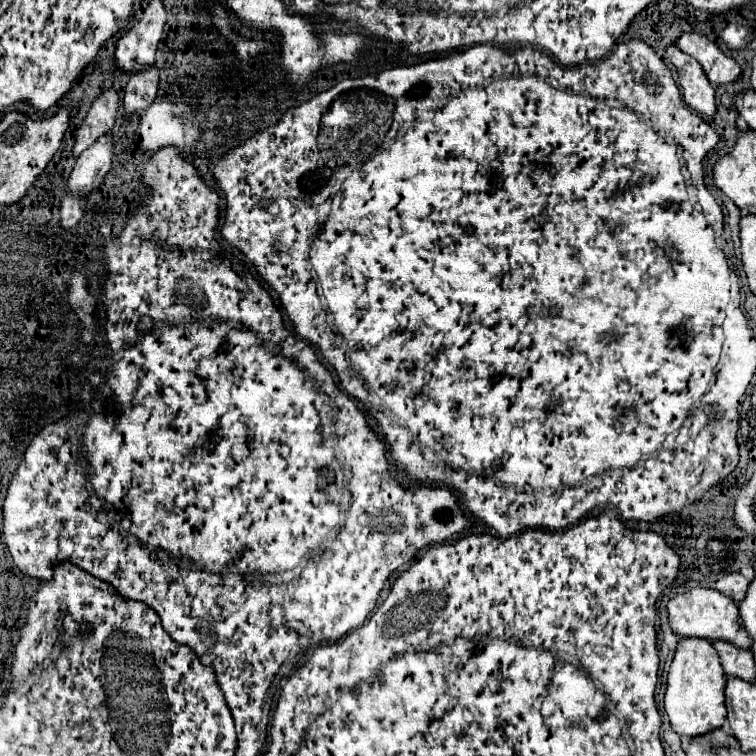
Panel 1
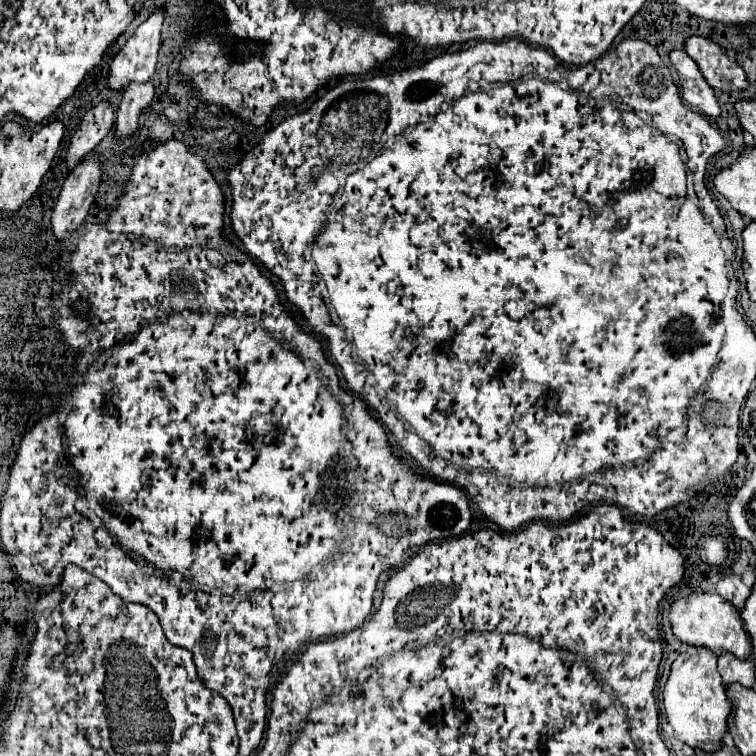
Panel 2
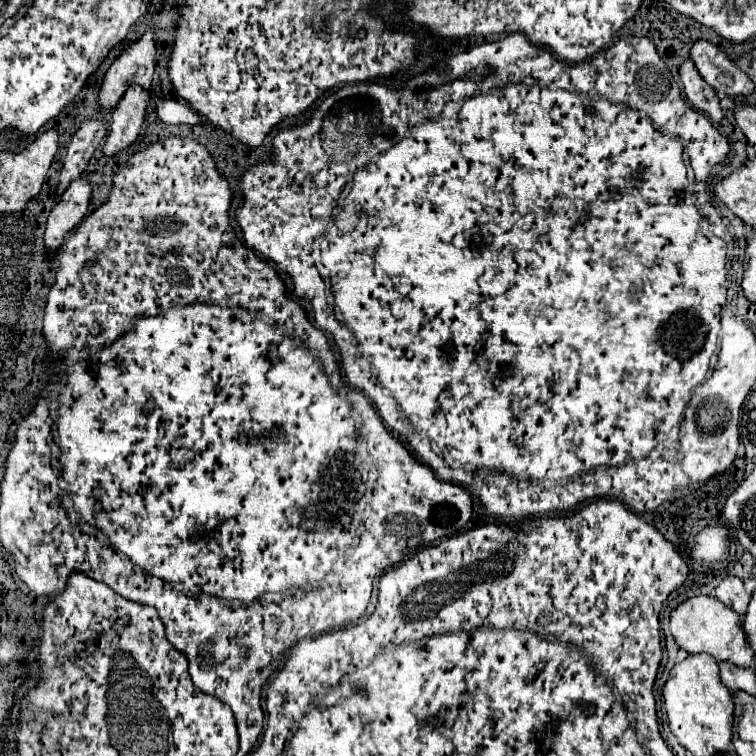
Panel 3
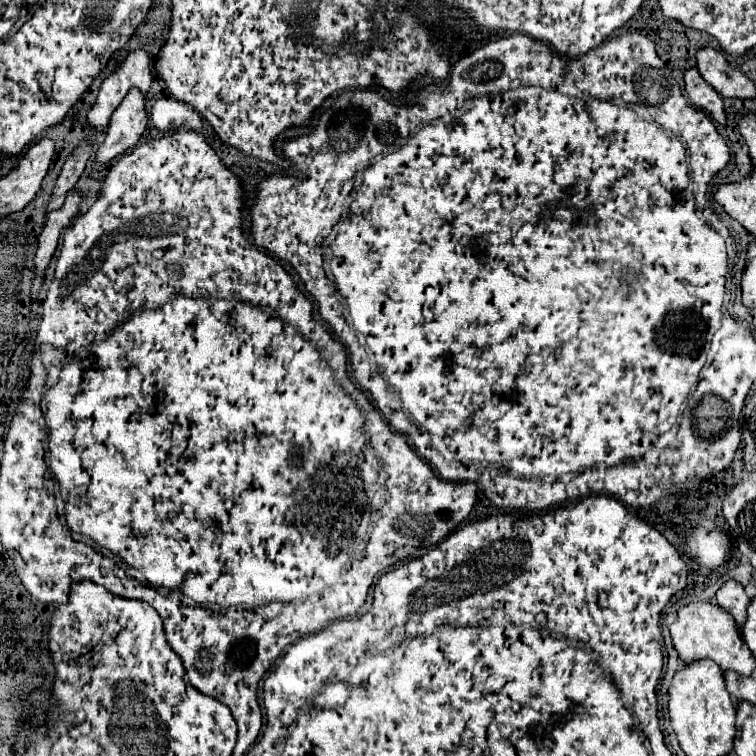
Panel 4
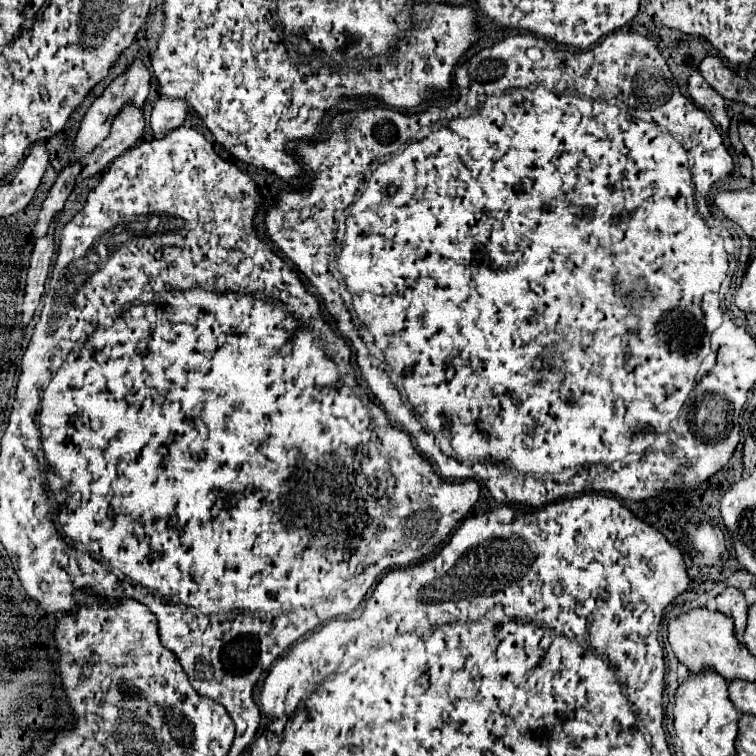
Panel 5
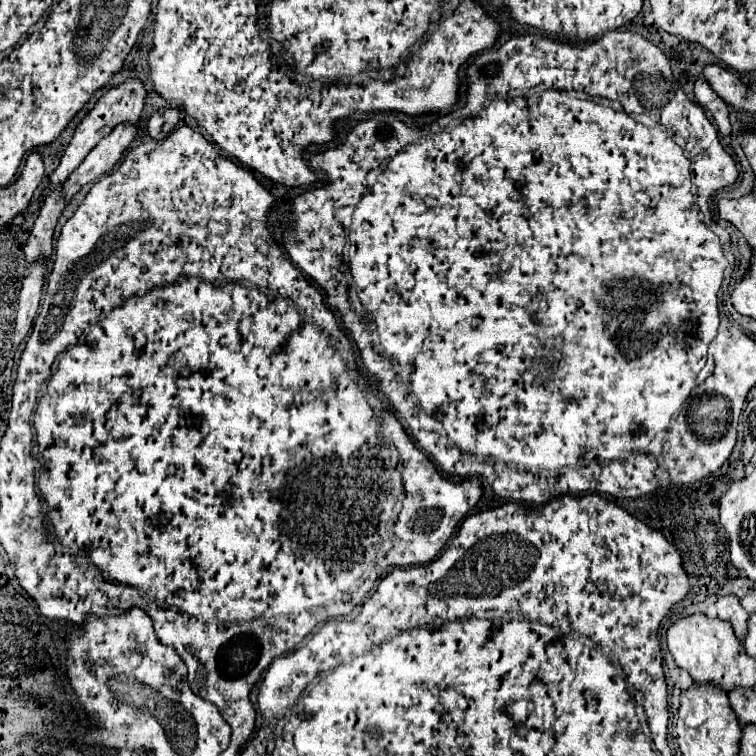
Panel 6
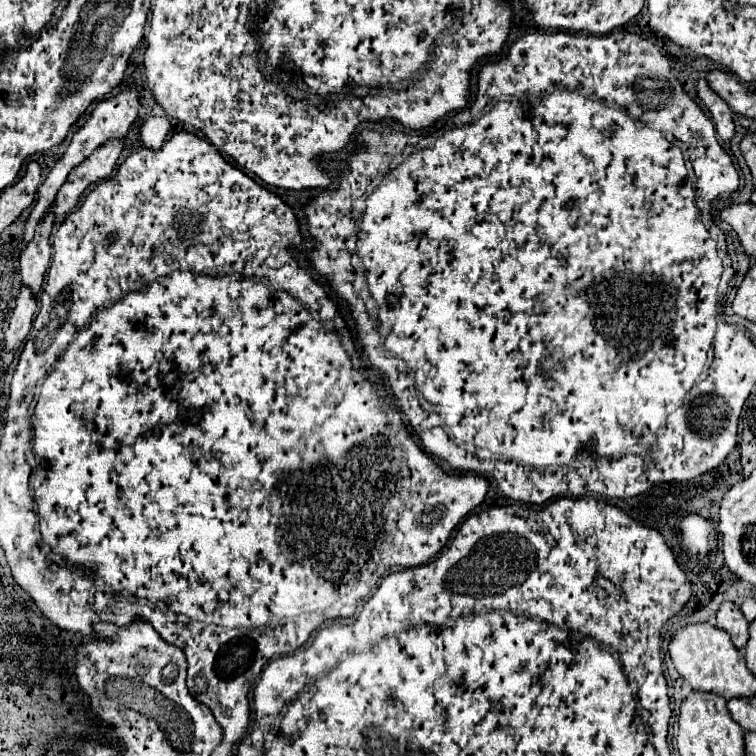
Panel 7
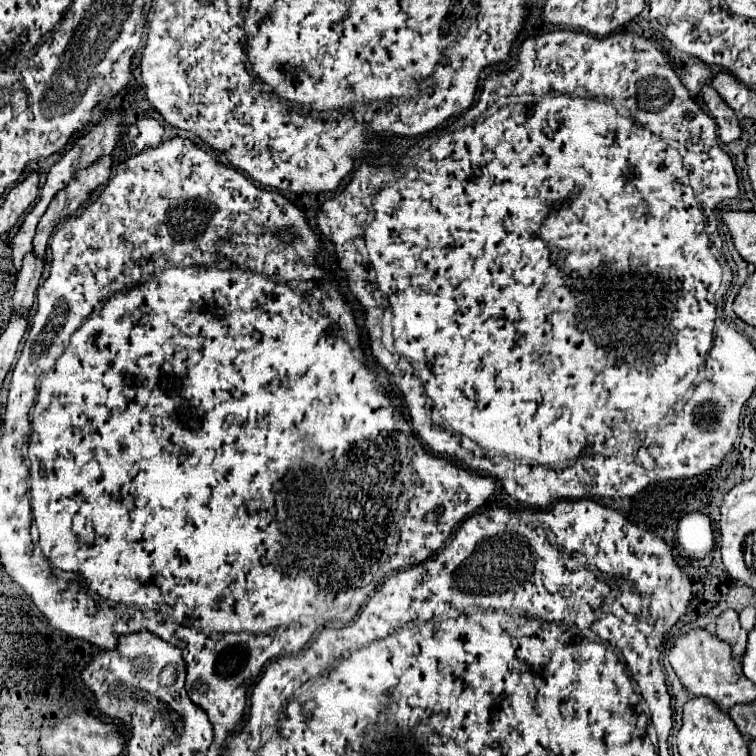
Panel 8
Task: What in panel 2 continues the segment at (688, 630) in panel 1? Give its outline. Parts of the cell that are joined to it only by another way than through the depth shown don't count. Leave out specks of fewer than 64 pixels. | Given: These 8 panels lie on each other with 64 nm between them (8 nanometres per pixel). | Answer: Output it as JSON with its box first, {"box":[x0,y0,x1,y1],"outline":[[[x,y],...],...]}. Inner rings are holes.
{"box":[668,592,752,658],"outline":[[[694,592],[690,596],[678,598],[678,600],[672,602],[668,618],[670,618],[670,624],[672,624],[674,636],[678,640],[686,642],[686,644],[712,648],[716,654],[726,650],[726,652],[732,652],[738,658],[750,658],[750,654],[752,654],[750,636],[744,630],[740,612],[730,602],[726,602],[722,596],[718,596],[718,594]]]}

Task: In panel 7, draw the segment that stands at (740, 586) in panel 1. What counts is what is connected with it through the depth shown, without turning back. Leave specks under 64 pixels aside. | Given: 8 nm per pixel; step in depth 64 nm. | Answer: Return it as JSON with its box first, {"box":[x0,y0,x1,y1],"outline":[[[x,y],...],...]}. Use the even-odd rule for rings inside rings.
{"box":[716,602,748,648],"outline":[[[722,602],[716,614],[716,626],[730,632],[736,648],[742,648],[748,640],[748,622],[742,610],[734,602]]]}

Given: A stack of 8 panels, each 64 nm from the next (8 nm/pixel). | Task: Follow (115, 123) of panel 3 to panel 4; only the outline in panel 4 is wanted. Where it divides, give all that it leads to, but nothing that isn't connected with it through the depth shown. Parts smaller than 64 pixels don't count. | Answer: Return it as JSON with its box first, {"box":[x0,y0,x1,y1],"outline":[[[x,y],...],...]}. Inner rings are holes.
{"box":[96,88,148,164],"outline":[[[132,88],[124,96],[122,104],[114,110],[110,124],[108,124],[106,140],[100,144],[96,152],[96,160],[100,164],[106,164],[118,154],[130,150],[140,140],[146,128],[146,122],[148,122],[146,96],[138,88]]]}

